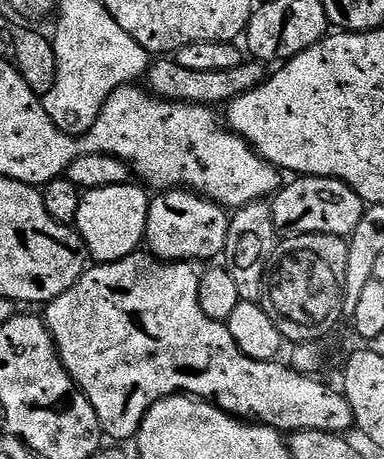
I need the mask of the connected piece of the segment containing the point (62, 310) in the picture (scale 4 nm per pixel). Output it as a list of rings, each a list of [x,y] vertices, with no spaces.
[[[134,253],[114,263],[98,263],[90,266],[85,274],[79,277],[79,281],[75,285],[71,285],[71,289],[67,289],[67,293],[63,293],[44,304],[43,318],[45,324],[49,326],[49,332],[57,346],[57,356],[61,358],[67,373],[73,378],[78,389],[87,397],[87,401],[91,401],[91,405],[101,422],[101,430],[108,438],[110,435],[113,439],[132,440],[141,427],[141,422],[145,420],[145,414],[160,399],[165,399],[168,395],[191,395],[198,399],[204,399],[205,402],[212,403],[220,411],[226,411],[235,419],[243,419],[250,424],[262,427],[273,427],[282,433],[326,431],[332,435],[345,435],[354,430],[353,410],[340,390],[332,391],[327,384],[320,383],[317,377],[312,374],[294,371],[292,366],[286,364],[284,367],[281,361],[271,363],[255,361],[243,354],[239,345],[235,345],[235,337],[231,337],[228,326],[219,321],[211,321],[211,317],[207,317],[207,313],[203,313],[203,309],[199,309],[200,280],[201,271],[196,263],[162,263],[160,259],[154,259],[148,253]]]

